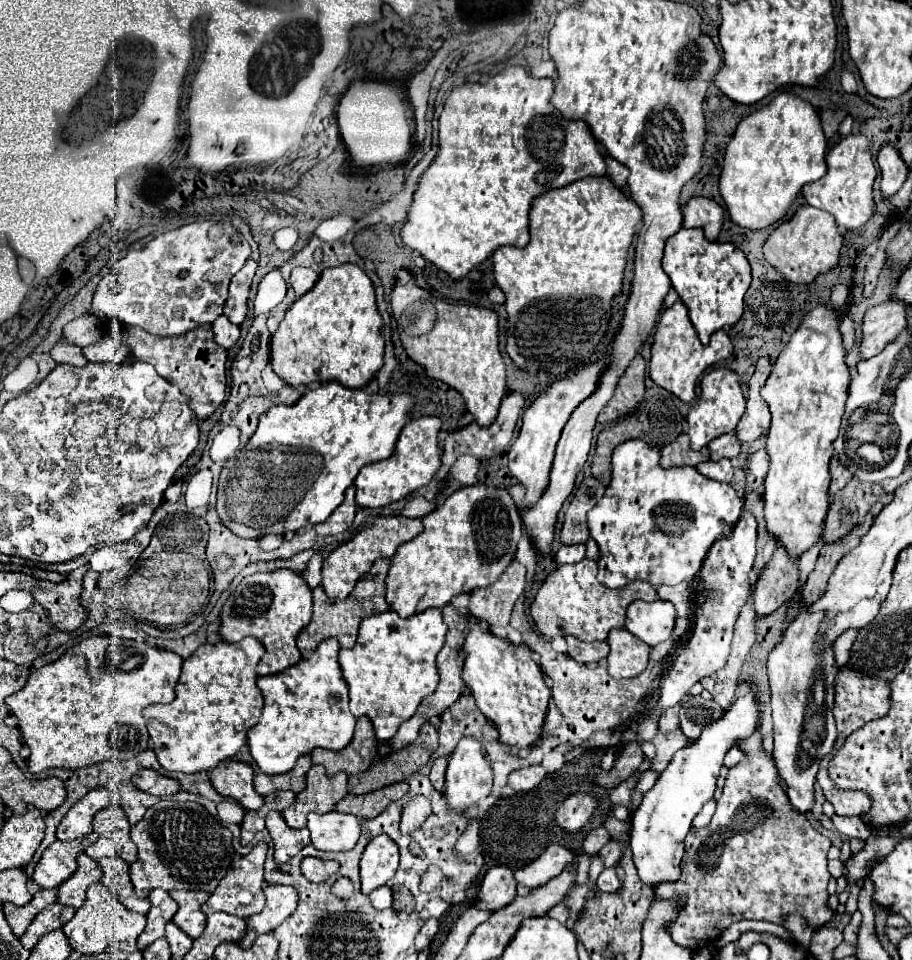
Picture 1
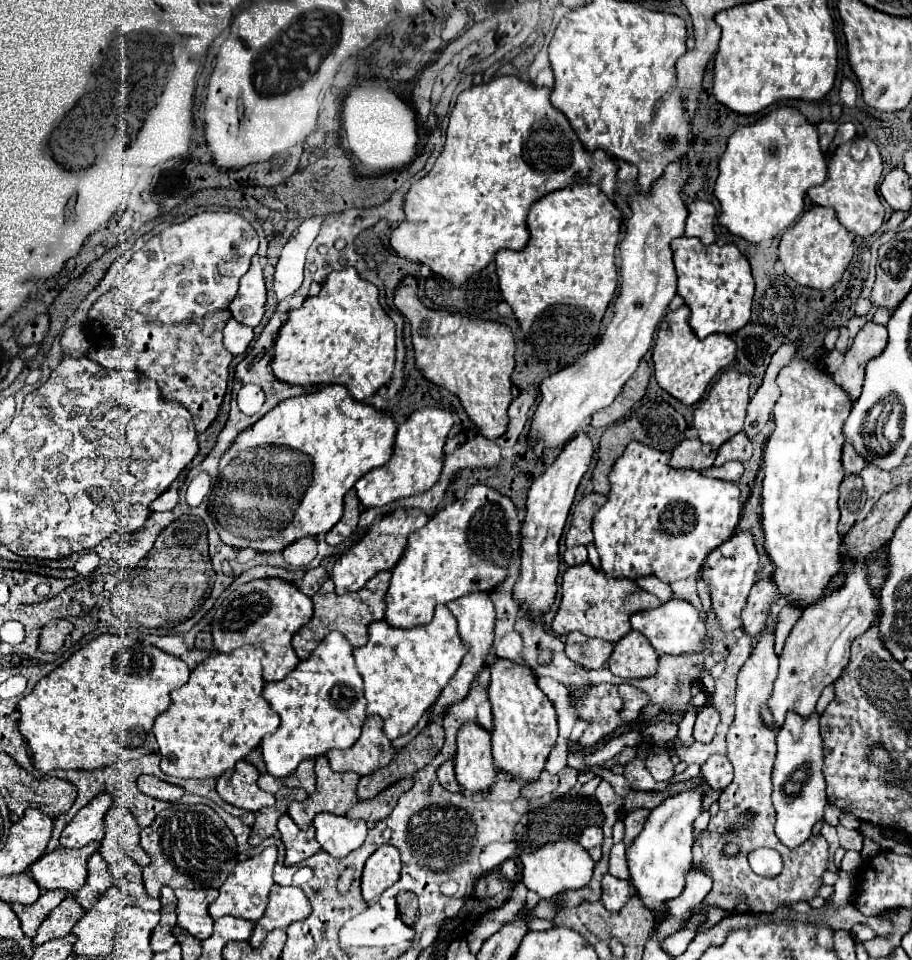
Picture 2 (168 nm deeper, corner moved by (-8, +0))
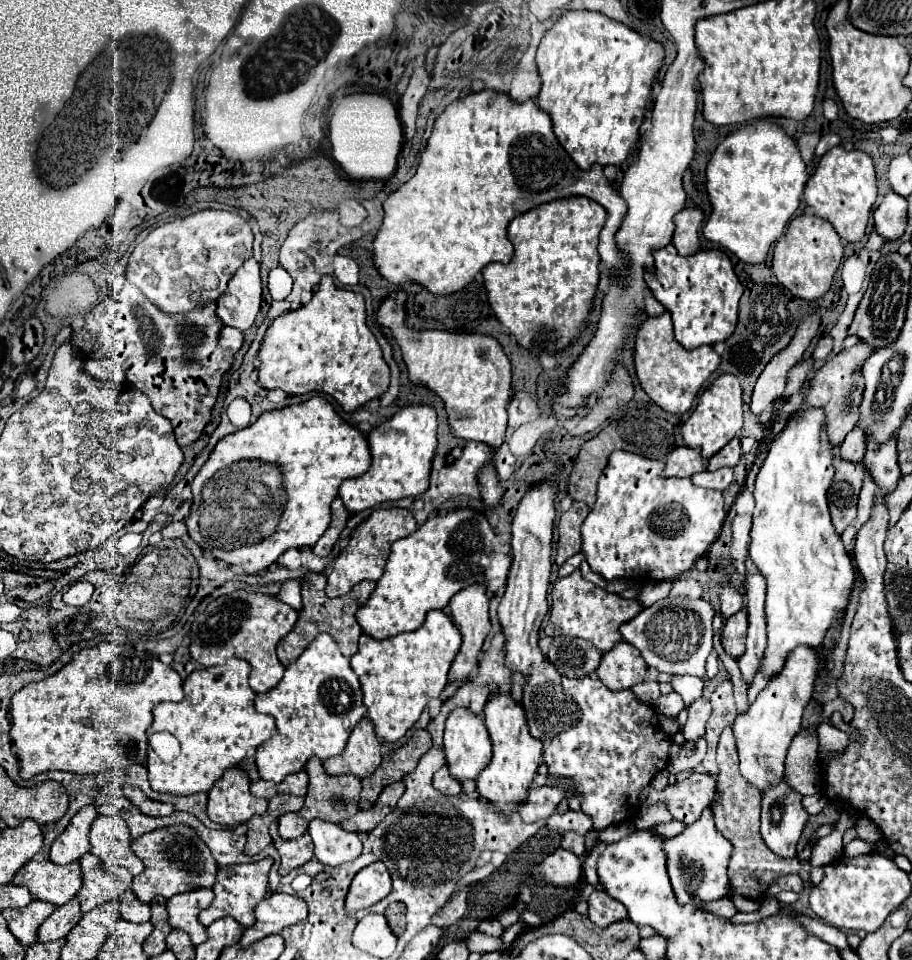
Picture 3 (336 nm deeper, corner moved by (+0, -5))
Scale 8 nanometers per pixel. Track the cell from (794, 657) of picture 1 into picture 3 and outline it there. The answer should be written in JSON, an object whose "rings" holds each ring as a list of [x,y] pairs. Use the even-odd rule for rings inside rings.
{"rings":[[[783,775],[779,779],[779,783],[771,785],[765,789],[763,793],[763,801],[761,801],[761,837],[767,843],[767,847],[773,849],[773,853],[777,853],[779,857],[795,857],[797,855],[797,841],[803,833],[803,827],[809,821],[809,813],[805,811],[805,807],[801,805],[803,795],[797,793],[789,781],[787,775]]]}

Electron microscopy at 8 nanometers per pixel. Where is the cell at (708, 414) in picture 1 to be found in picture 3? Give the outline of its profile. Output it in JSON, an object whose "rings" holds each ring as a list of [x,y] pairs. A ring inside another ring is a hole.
{"rings":[[[719,375],[699,397],[697,407],[681,427],[681,435],[687,447],[701,449],[701,455],[709,459],[721,447],[725,447],[741,431],[741,427],[743,427],[743,401],[739,379],[735,375]]]}

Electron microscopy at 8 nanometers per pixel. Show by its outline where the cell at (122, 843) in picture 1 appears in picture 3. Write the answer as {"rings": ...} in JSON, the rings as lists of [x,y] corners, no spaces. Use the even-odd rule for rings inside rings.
{"rings":[[[107,815],[97,817],[97,821],[91,825],[91,853],[99,857],[105,871],[113,871],[119,865],[127,867],[133,875],[139,875],[143,871],[141,859],[131,851],[131,833],[121,817],[107,817]]]}

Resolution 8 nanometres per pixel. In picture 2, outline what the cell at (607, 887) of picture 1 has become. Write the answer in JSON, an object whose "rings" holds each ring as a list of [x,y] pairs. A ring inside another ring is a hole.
{"rings":[[[611,874],[603,876],[601,890],[603,890],[601,902],[609,912],[619,912],[633,894],[629,880],[619,880],[619,878],[611,876]]]}

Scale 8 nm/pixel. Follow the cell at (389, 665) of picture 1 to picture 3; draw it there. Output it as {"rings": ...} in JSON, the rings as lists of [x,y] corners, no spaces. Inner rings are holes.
{"rings":[[[429,611],[425,623],[411,633],[389,639],[371,639],[363,633],[359,651],[351,657],[351,669],[359,677],[367,717],[383,741],[399,741],[419,719],[429,699],[439,697],[447,685],[447,673],[461,649],[461,633],[443,611]]]}

